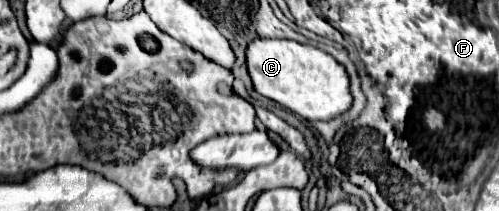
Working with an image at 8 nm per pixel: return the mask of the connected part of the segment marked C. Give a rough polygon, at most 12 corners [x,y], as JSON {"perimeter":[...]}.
{"perimeter":[[254,39],[260,95],[306,121],[352,105],[346,69],[312,45]]}

